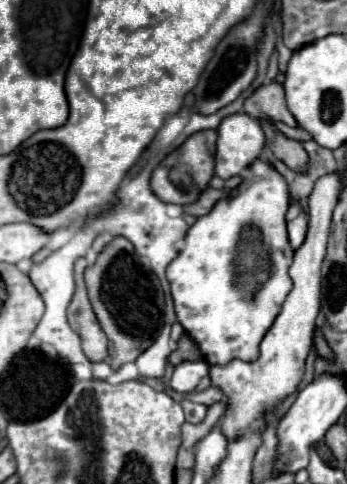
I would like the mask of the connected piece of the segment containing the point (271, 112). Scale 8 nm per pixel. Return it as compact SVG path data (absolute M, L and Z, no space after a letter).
M269 82L259 86L243 104L247 114L253 114L253 102L255 102L255 114L261 118L269 118L275 122L285 122L289 126L297 126L293 114L287 108L285 102L285 90L277 82Z

